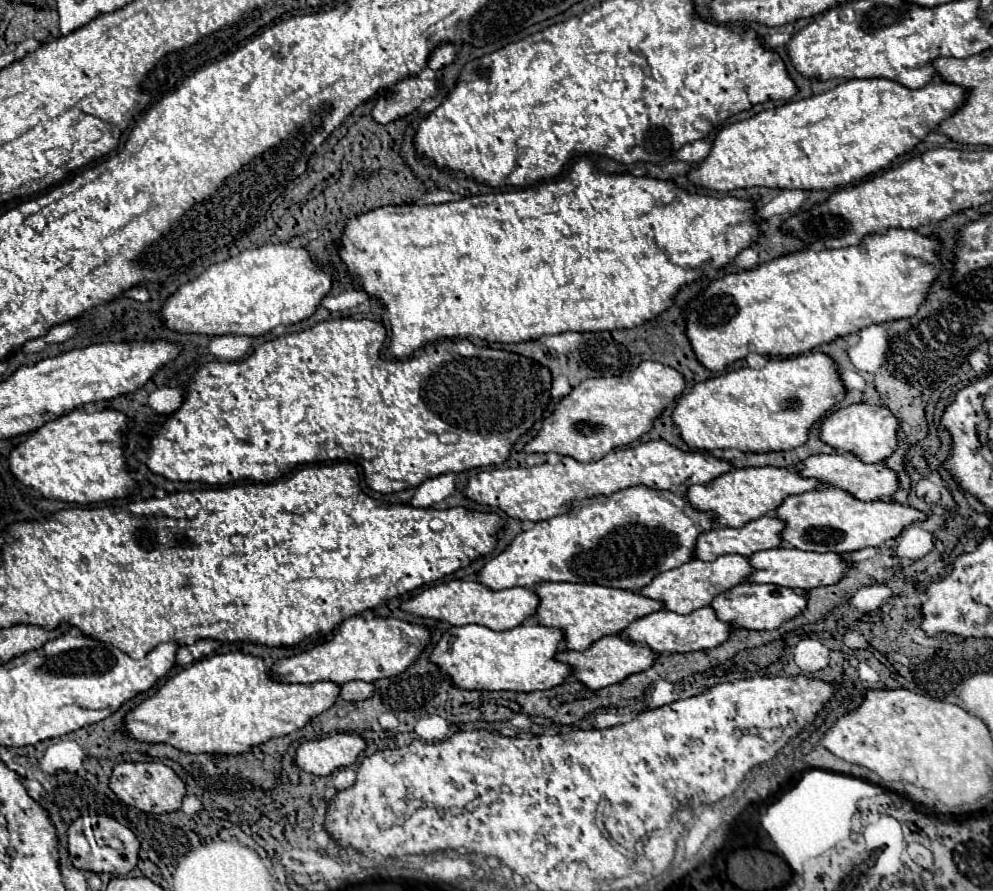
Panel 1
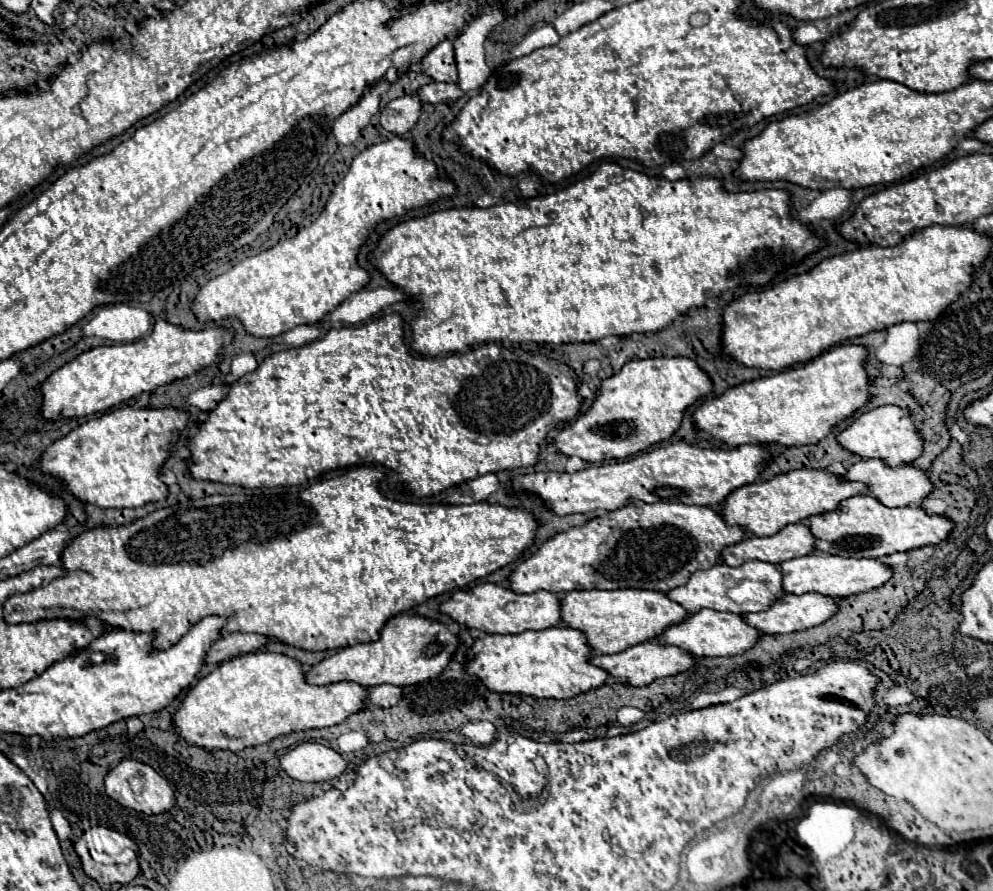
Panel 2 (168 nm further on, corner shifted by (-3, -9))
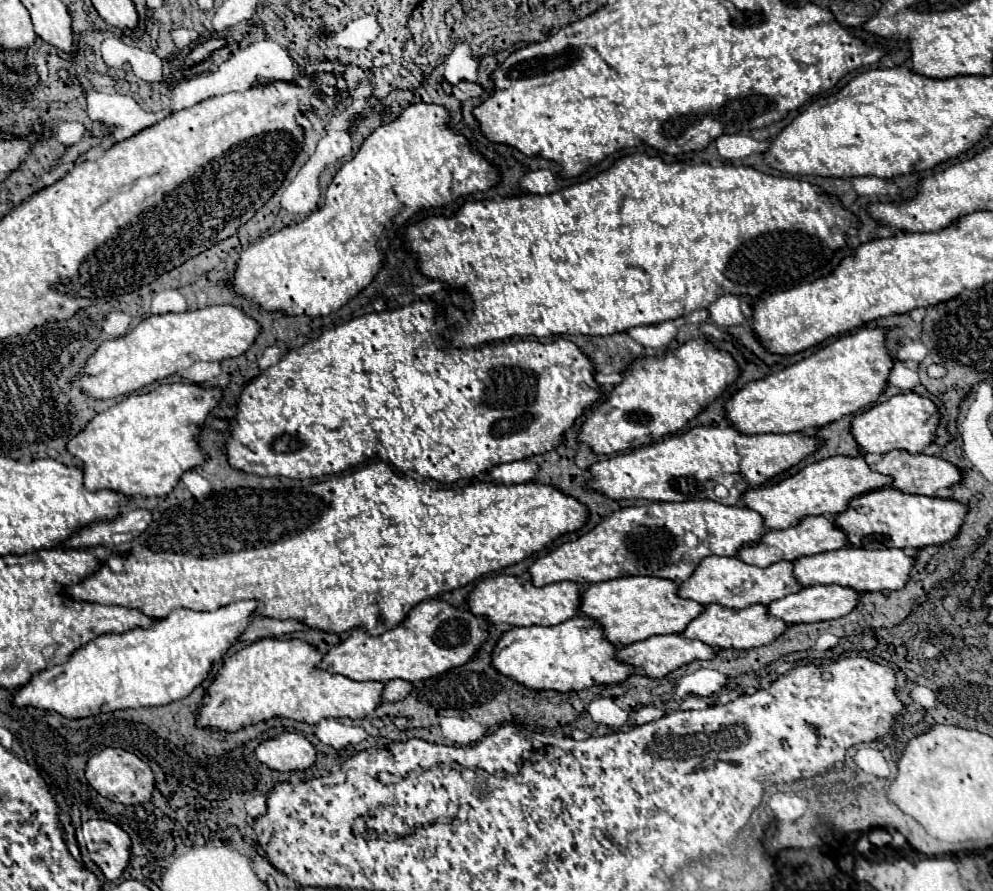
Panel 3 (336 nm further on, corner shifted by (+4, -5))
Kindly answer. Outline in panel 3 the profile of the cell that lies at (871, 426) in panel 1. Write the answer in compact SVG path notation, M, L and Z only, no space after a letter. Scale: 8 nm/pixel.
M899 393L887 399L885 403L873 405L871 409L859 413L851 423L851 431L863 455L867 453L883 455L893 449L905 449L913 455L919 455L923 453L925 447L929 447L935 441L937 425L939 425L939 409L931 399L921 397L917 393Z

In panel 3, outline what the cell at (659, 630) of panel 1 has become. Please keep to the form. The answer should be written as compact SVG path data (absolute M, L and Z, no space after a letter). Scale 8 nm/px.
M707 605L705 611L693 619L687 629L683 631L683 637L687 639L699 639L711 647L719 649L753 649L761 645L769 645L769 641L775 641L781 633L785 633L787 623L769 617L765 613L767 605L749 605L745 609L725 609L723 605Z

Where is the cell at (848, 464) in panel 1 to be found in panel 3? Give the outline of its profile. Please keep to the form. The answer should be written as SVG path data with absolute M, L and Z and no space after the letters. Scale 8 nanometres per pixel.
M891 451L883 455L883 459L877 465L871 465L873 471L883 473L893 477L893 487L901 489L905 493L921 493L921 495L935 495L937 489L941 487L951 487L963 479L963 473L959 467L953 463L941 459L941 457L931 457L931 455L911 455L905 451Z

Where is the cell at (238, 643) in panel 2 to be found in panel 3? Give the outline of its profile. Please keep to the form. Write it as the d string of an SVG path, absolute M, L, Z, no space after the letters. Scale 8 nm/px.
M259 617L255 619L249 629L241 635L241 641L257 641L257 639L265 639L265 637L279 637L279 635L287 635L293 631L301 631L305 629L305 623L297 621L297 619L271 619L271 617Z

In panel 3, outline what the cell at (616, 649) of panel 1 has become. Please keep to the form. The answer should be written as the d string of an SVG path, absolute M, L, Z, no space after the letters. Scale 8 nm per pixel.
M653 635L645 641L637 641L637 643L631 643L631 645L625 645L625 647L619 647L617 649L617 659L619 661L625 661L625 663L631 663L633 667L637 669L643 669L643 673L647 677L665 677L667 673L679 669L681 665L687 665L695 659L713 659L715 657L715 649L705 645L703 641L693 641L693 639L687 639L683 635Z

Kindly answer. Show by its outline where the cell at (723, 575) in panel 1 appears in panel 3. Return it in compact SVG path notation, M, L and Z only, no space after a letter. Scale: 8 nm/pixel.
M709 555L699 563L695 573L685 583L681 583L679 595L685 599L693 599L701 605L719 603L729 609L743 609L747 605L757 605L757 603L769 605L771 601L777 601L791 593L799 593L801 589L803 585L795 579L791 561L779 561L761 569L755 565L747 565L737 557Z

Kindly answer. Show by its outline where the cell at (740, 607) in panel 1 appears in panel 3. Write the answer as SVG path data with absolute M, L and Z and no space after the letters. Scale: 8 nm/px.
M813 585L769 605L771 615L785 623L817 623L839 619L859 603L859 591L839 585Z

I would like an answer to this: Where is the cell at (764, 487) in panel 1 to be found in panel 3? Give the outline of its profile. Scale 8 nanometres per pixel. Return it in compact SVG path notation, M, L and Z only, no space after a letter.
M837 455L823 459L819 463L811 463L797 475L783 479L777 485L749 489L743 495L743 501L747 503L749 509L761 513L769 529L789 529L793 525L799 525L801 519L807 515L839 515L849 507L849 501L855 495L887 487L891 481L893 479L889 475L873 471L863 457Z

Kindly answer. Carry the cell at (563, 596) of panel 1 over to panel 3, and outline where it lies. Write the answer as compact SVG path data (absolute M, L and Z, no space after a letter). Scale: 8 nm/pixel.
M619 577L587 585L581 593L581 611L601 623L607 641L617 647L625 647L653 635L683 633L685 627L703 613L705 605L693 599L683 599L677 595L677 591L679 585L675 581L661 577Z

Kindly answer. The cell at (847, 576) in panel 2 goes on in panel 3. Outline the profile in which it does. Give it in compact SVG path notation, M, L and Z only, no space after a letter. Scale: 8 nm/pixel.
M843 547L839 551L827 551L811 557L801 557L793 561L795 575L801 585L841 585L853 587L861 593L869 591L893 591L903 589L909 581L909 571L915 565L915 559L905 555L903 549L861 549L861 547Z

